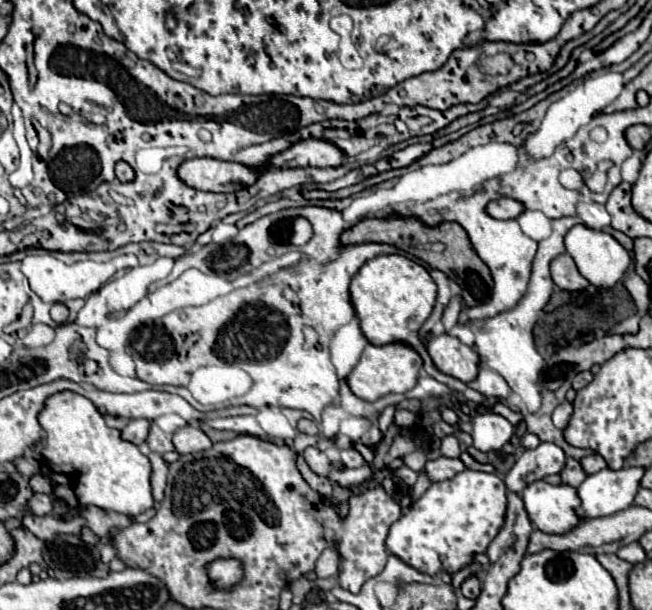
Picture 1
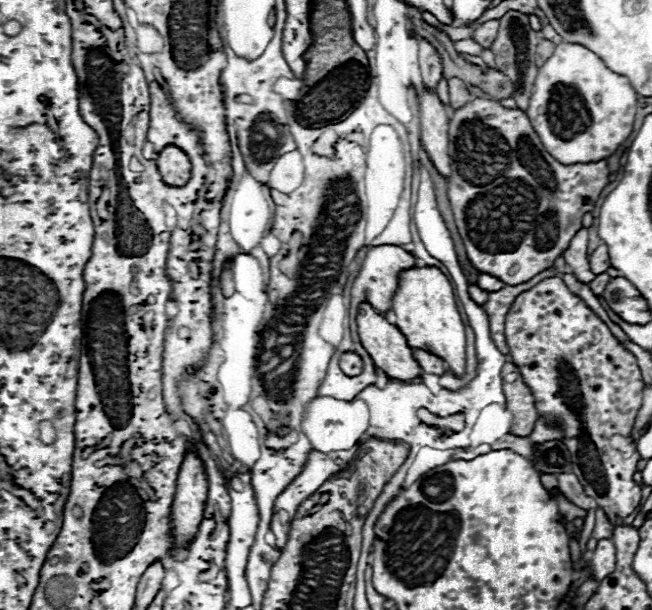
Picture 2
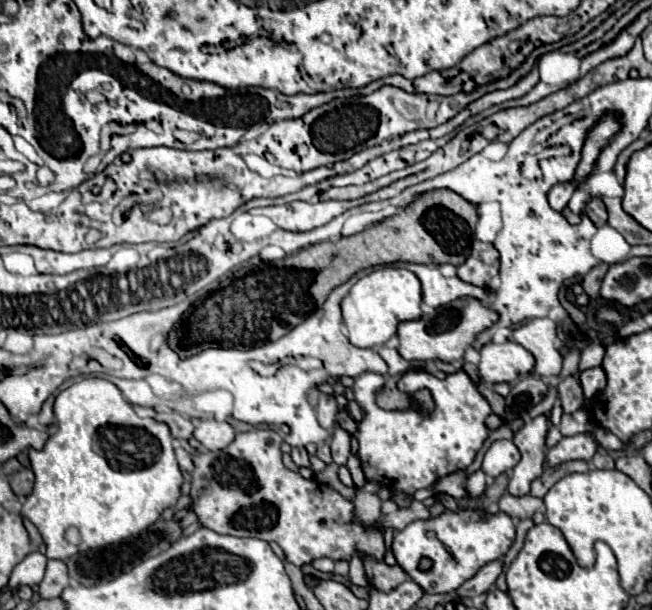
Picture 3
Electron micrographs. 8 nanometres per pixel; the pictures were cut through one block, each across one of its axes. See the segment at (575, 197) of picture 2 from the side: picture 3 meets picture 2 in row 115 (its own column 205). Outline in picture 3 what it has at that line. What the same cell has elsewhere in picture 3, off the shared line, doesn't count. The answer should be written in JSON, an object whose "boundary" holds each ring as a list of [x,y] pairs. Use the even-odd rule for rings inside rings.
{"boundary":[[[252,430],[238,434],[236,440],[224,450],[204,452],[194,456],[192,472],[192,508],[198,514],[202,526],[232,536],[252,536],[266,542],[276,542],[284,550],[288,562],[302,566],[310,564],[314,558],[330,556],[332,560],[346,558],[354,554],[370,554],[376,560],[384,558],[384,536],[378,530],[368,530],[364,524],[352,524],[352,502],[344,500],[334,488],[324,486],[316,480],[306,480],[300,474],[288,470],[282,464],[280,452],[282,438],[274,430]]]}

